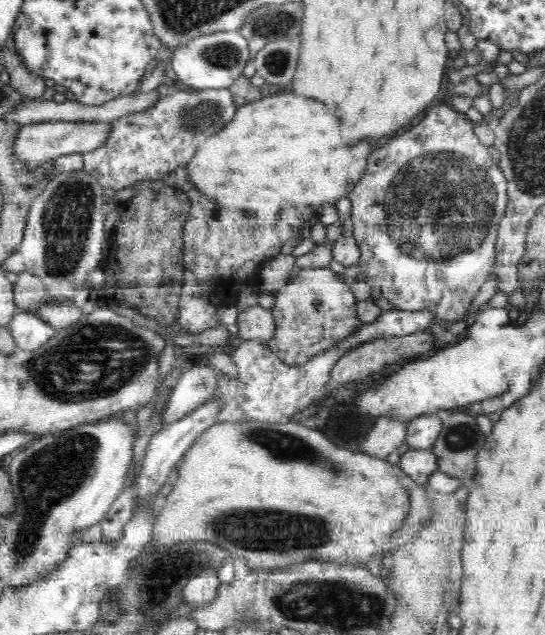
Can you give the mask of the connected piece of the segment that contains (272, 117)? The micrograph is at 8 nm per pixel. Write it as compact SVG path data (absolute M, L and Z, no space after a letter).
M279 91L240 106L237 111L228 127L210 139L205 138L204 145L196 149L196 155L193 154L185 166L192 179L189 187L194 183L200 195L214 200L222 209L254 209L256 203L264 203L266 199L274 205L282 201L290 207L334 205L352 193L366 173L366 161L372 153L372 145L368 145L368 141L360 141L360 145L348 149L340 137L340 121L336 121L336 113L332 113L326 105L320 105L320 101L308 101L294 92Z

